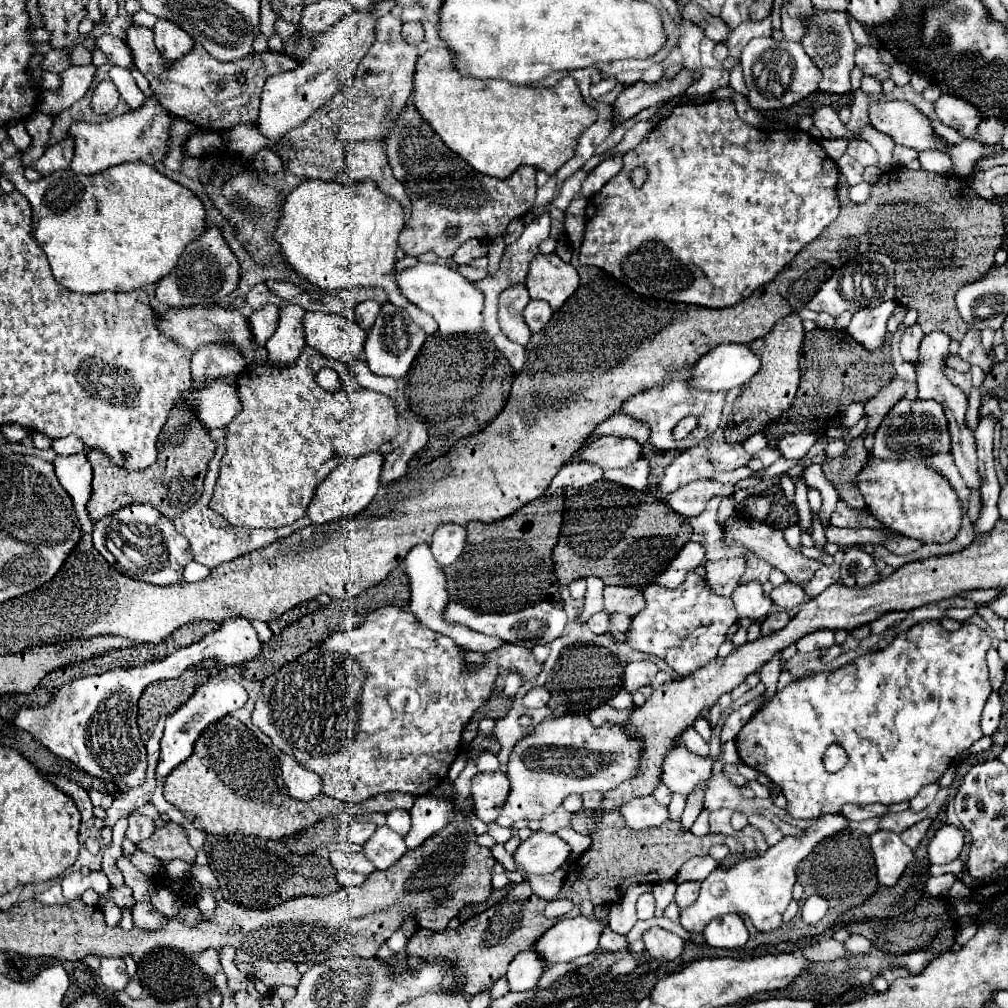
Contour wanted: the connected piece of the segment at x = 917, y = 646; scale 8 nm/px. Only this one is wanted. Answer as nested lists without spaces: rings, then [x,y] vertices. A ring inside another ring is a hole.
[[[924,621],[918,623],[916,627],[912,627],[910,631],[902,631],[896,635],[896,639],[882,651],[874,651],[874,653],[866,653],[862,657],[858,657],[854,663],[840,667],[836,671],[830,673],[816,673],[816,675],[808,675],[800,681],[794,681],[792,685],[788,685],[784,691],[778,691],[772,701],[758,711],[738,733],[736,737],[736,745],[738,745],[738,753],[742,763],[746,763],[748,767],[768,775],[778,787],[782,787],[782,793],[788,799],[788,813],[796,819],[816,819],[820,815],[826,813],[840,813],[844,803],[860,803],[860,805],[868,805],[868,803],[884,803],[884,805],[892,805],[892,803],[900,803],[900,801],[910,801],[912,797],[916,797],[916,793],[928,785],[928,783],[936,783],[942,773],[950,767],[950,763],[962,753],[966,751],[974,741],[978,741],[982,737],[980,731],[980,715],[982,709],[986,705],[986,699],[992,691],[990,681],[988,681],[988,667],[986,667],[986,651],[990,647],[990,637],[988,633],[984,633],[980,627],[976,625],[968,625],[964,623],[958,631],[946,631],[942,629],[940,621]],[[830,745],[840,745],[846,755],[848,755],[848,763],[836,771],[836,773],[828,773],[824,769],[822,763],[822,755]]]

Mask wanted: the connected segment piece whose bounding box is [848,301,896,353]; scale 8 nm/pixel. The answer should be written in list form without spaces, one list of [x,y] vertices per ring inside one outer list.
[[[884,301],[882,305],[874,307],[874,309],[862,309],[858,313],[854,313],[850,325],[848,325],[848,333],[868,351],[876,351],[884,345],[886,339],[886,323],[892,315],[896,307],[896,301]]]

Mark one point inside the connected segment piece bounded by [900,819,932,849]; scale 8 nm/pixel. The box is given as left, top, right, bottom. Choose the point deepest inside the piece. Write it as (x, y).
(913, 835)

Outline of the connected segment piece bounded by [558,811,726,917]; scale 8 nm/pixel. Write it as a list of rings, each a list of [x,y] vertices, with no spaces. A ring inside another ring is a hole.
[[[606,813],[598,821],[596,831],[592,833],[592,845],[570,869],[558,899],[574,901],[572,917],[578,915],[578,903],[588,899],[594,905],[616,903],[632,883],[660,883],[670,881],[680,865],[696,855],[708,855],[708,849],[714,843],[726,843],[724,835],[704,835],[696,837],[690,831],[682,833],[678,821],[664,821],[656,829],[626,829],[626,823],[620,821],[620,813]]]

